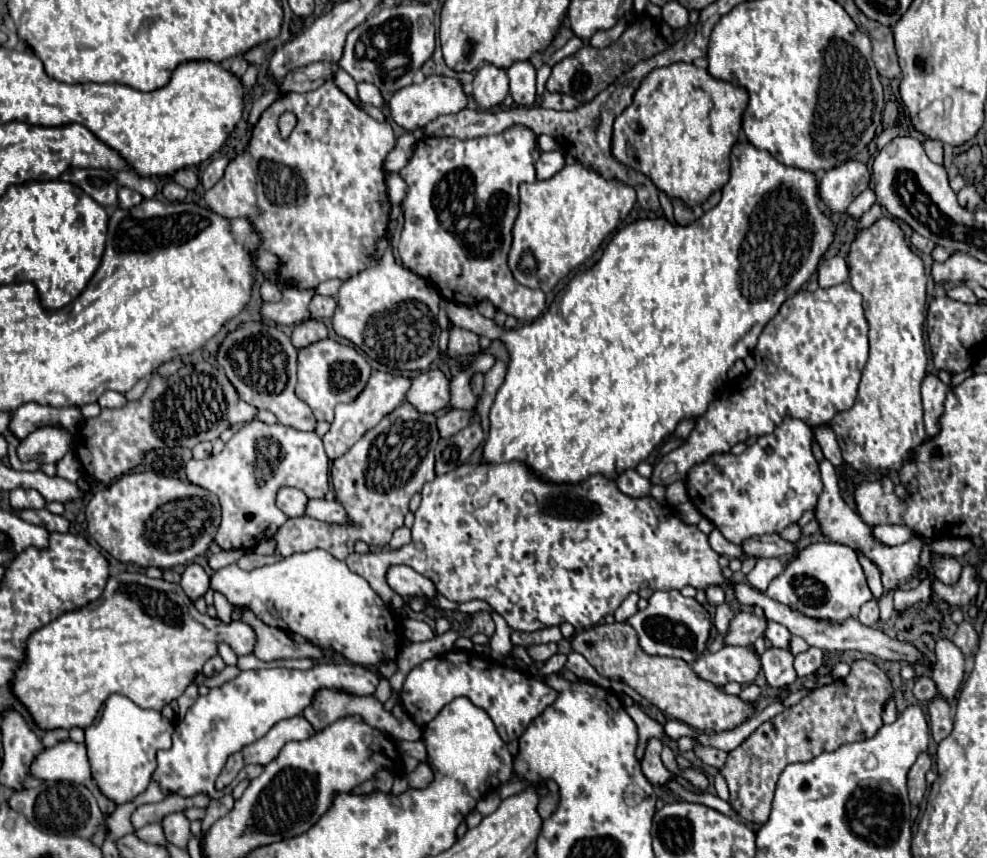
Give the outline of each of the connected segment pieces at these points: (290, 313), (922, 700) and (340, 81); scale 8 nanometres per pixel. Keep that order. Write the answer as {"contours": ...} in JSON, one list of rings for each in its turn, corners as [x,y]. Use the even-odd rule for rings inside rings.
{"contours":[[[[285,288],[281,302],[275,304],[261,304],[261,318],[271,320],[275,324],[283,324],[283,326],[291,326],[291,324],[299,324],[303,320],[309,318],[309,310],[307,304],[313,298],[313,290],[301,290],[301,288]]],[[[919,676],[919,678],[915,680],[913,694],[915,694],[915,698],[919,700],[919,704],[927,704],[927,702],[931,702],[935,696],[939,696],[939,692],[937,692],[937,688],[935,688],[935,682],[933,682],[929,676]]],[[[339,72],[337,74],[337,86],[355,102],[359,104],[359,98],[357,98],[357,86],[355,86],[355,80],[347,74],[347,72]]]]}

